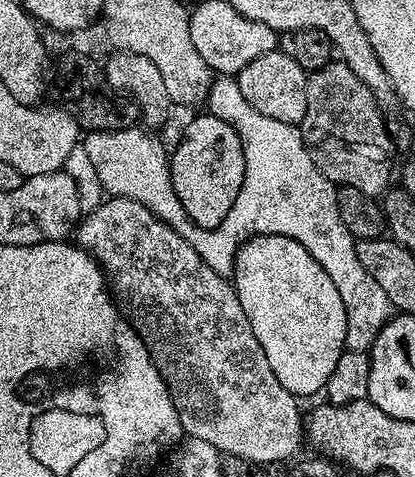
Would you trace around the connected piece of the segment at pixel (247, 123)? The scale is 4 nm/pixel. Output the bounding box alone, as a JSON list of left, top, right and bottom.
[81,76,392,351]

